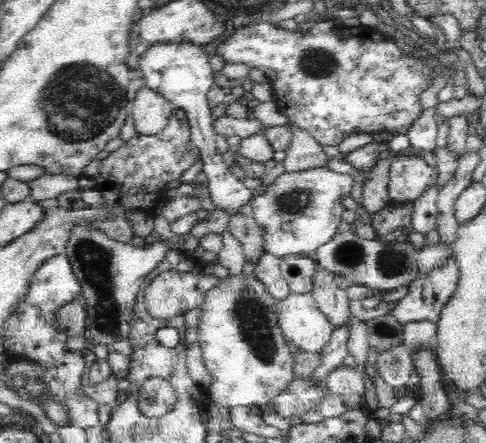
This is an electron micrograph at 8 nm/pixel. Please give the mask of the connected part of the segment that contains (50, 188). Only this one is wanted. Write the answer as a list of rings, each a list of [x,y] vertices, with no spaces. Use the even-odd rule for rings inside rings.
[[[45,172],[42,176],[29,180],[32,189],[31,200],[37,202],[46,198],[55,198],[68,190],[78,189],[80,177],[67,172]]]

